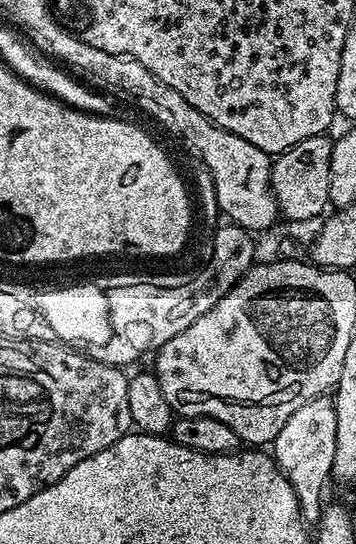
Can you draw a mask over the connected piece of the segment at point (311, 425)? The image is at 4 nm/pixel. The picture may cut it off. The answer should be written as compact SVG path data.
M327 395L315 396L310 402L298 406L298 410L286 418L286 426L278 430L276 439L270 445L270 455L280 468L280 473L290 482L305 521L319 521L322 511L320 495L324 487L330 484L335 449L336 406Z

